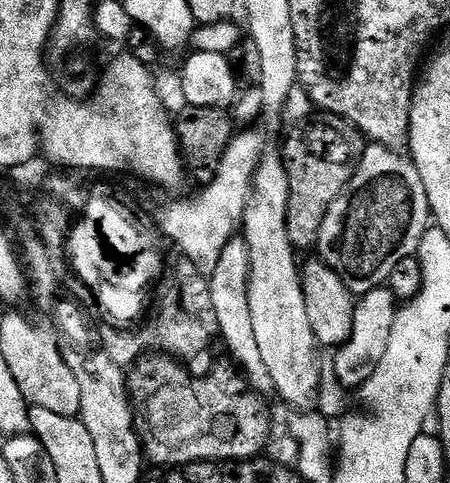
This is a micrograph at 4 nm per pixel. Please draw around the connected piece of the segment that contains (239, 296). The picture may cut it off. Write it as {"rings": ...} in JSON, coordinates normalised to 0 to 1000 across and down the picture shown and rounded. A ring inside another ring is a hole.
{"rings":[[[518,489],[500,505],[484,530],[484,542],[476,559],[460,573],[462,602],[467,605],[467,629],[476,629],[476,654],[480,656],[480,679],[487,698],[498,698],[507,725],[516,731],[513,747],[538,768],[549,795],[571,812],[596,812],[604,807],[600,770],[591,770],[591,754],[582,754],[582,735],[573,729],[573,710],[564,706],[564,677],[556,673],[556,621],[551,619],[551,509],[540,491]]]}

